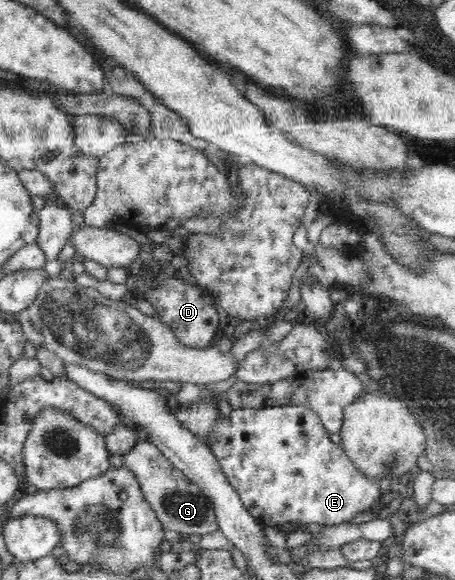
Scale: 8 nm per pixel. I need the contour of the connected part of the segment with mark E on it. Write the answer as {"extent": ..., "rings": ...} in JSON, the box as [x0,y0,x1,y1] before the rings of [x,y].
{"extent":[206,405,381,527],"rings":[[[269,405],[262,408],[239,408],[232,409],[227,415],[222,413],[220,418],[216,418],[212,430],[207,432],[206,442],[211,448],[211,452],[218,460],[222,471],[227,476],[234,490],[239,494],[243,505],[248,509],[248,512],[258,521],[258,524],[263,526],[279,527],[284,524],[303,524],[311,523],[319,525],[334,526],[340,523],[348,523],[356,514],[373,510],[381,502],[380,482],[378,479],[369,477],[364,472],[361,472],[351,457],[345,452],[342,445],[336,444],[330,438],[330,433],[326,430],[324,421],[320,418],[318,412],[310,407],[303,405]]]}

